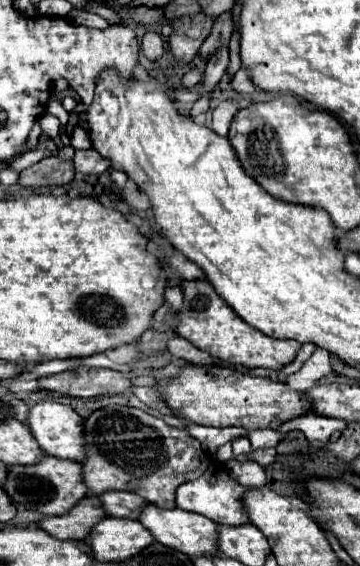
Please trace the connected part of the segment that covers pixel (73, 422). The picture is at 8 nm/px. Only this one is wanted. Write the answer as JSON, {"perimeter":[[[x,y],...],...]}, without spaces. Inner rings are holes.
{"perimeter":[[[40,401],[30,407],[30,417],[28,417],[30,429],[44,449],[46,455],[54,455],[60,459],[70,459],[76,463],[82,463],[86,459],[86,443],[84,443],[84,425],[82,417],[68,405],[56,403],[56,401]]]}

